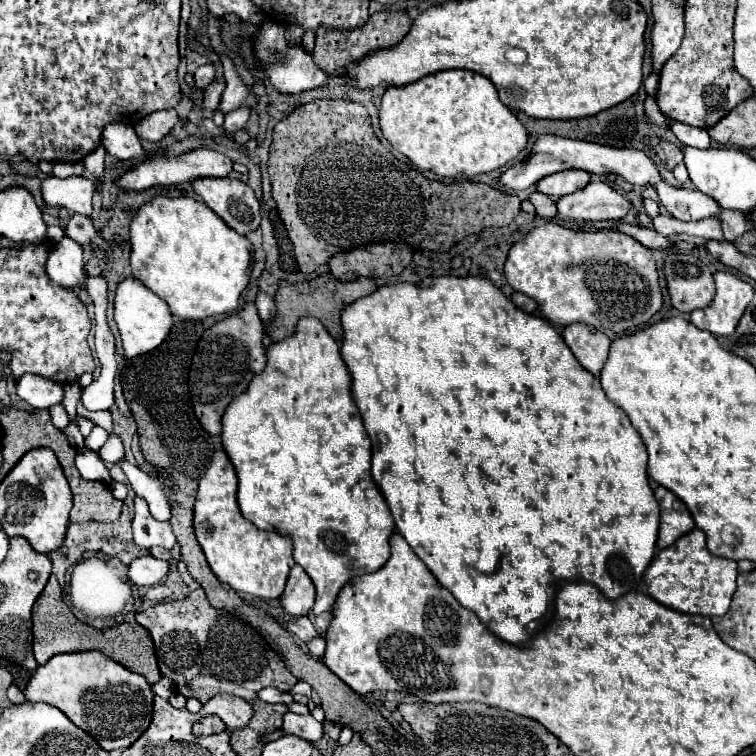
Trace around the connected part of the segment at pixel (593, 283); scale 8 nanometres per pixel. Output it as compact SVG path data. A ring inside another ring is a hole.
M555 222L541 226L543 230L531 230L521 242L513 244L505 260L505 278L515 292L527 294L537 302L539 312L555 326L569 326L573 322L589 324L609 336L611 340L625 330L645 324L661 306L663 294L659 286L659 272L653 252L641 246L627 234L597 230L597 232L573 232Z

